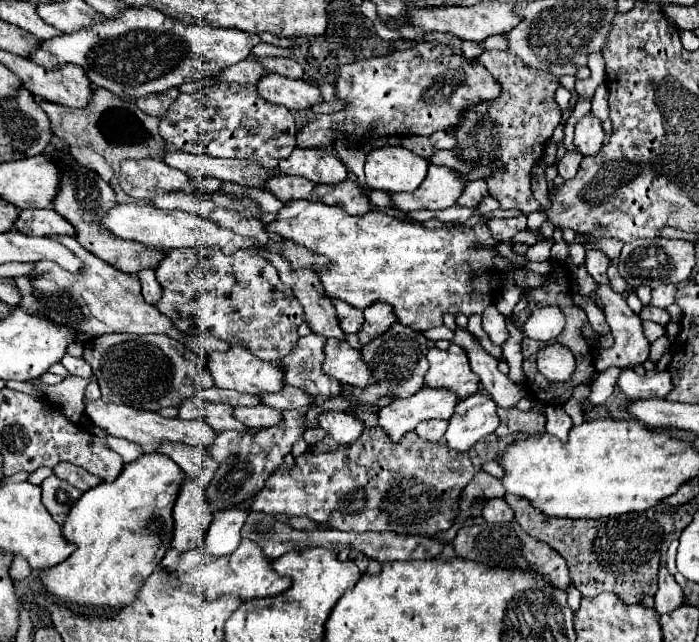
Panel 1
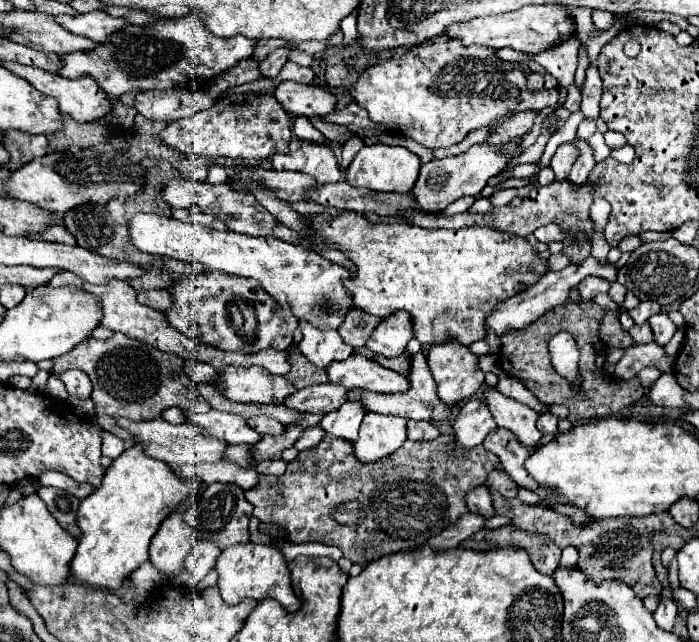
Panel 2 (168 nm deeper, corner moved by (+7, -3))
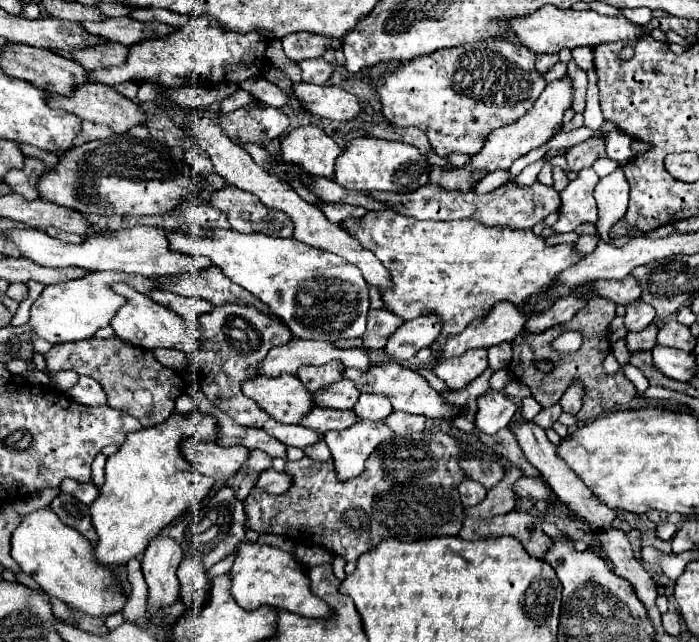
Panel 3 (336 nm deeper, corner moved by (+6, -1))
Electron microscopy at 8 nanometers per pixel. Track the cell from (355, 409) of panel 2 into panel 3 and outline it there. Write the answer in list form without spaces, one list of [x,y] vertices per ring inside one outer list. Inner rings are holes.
[[[360,395],[356,407],[352,407],[352,411],[356,413],[358,421],[382,421],[386,419],[394,409],[390,405],[390,401],[384,395]]]

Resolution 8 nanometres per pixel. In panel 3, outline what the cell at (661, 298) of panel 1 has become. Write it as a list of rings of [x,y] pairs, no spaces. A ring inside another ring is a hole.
[[[638,299],[636,303],[630,303],[626,307],[626,315],[624,315],[624,325],[628,331],[642,331],[646,329],[656,317],[656,309],[648,303],[644,303],[642,299]]]

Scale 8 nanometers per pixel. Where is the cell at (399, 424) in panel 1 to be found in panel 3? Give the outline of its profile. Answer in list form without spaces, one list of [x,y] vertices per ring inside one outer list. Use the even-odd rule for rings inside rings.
[[[362,421],[342,431],[328,431],[326,445],[334,457],[340,481],[358,477],[364,471],[364,461],[384,441],[392,441],[394,431],[384,421]]]

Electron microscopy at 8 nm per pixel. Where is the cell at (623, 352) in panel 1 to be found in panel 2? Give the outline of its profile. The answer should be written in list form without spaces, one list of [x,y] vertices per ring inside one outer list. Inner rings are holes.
[[[657,343],[647,345],[633,345],[625,351],[623,359],[615,365],[615,377],[617,379],[631,379],[635,377],[643,367],[657,367],[661,373],[673,373],[673,359],[667,357],[663,347]]]

